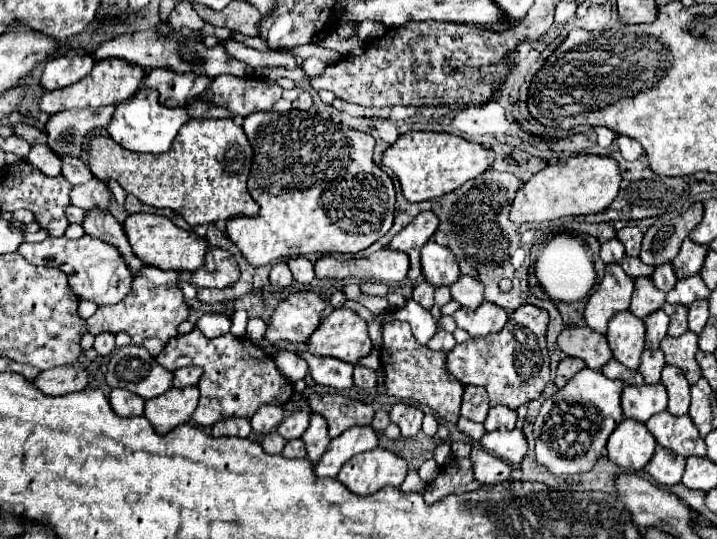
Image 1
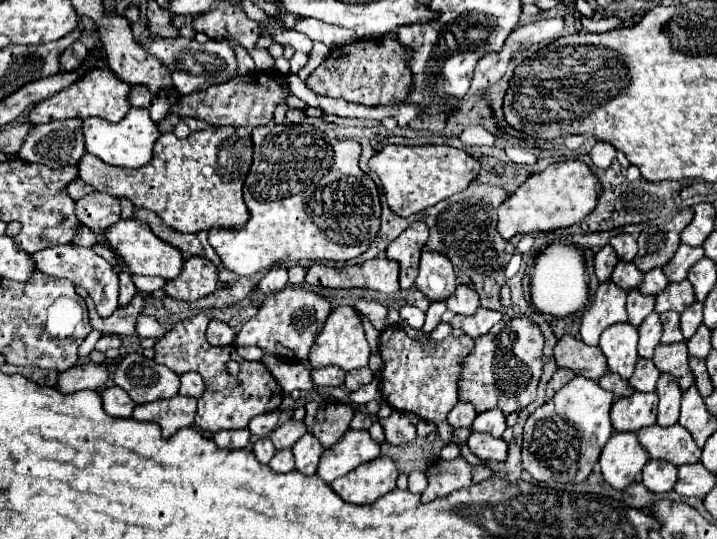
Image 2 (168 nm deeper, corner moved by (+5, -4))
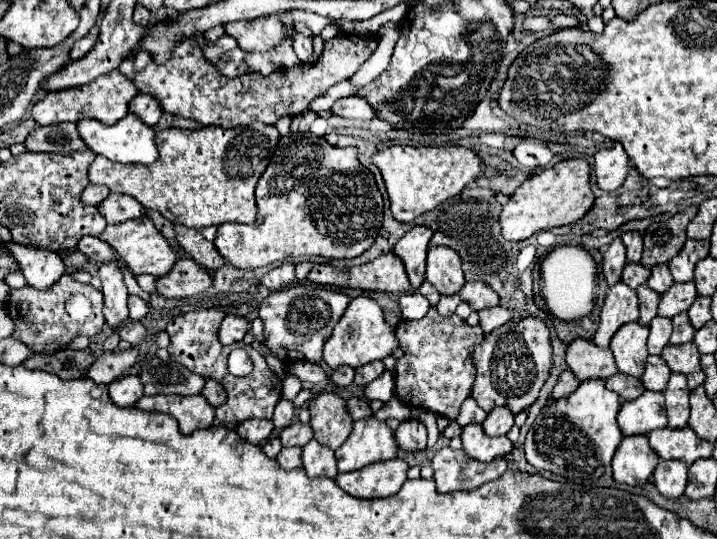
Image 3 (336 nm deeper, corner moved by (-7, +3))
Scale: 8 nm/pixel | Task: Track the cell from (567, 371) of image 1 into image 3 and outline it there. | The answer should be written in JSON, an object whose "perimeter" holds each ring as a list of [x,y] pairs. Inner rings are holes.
{"perimeter":[[[568,369],[558,377],[558,383],[556,383],[552,395],[554,395],[554,399],[562,399],[562,397],[570,395],[578,385],[580,385],[580,381],[574,375],[570,375],[570,369]]]}

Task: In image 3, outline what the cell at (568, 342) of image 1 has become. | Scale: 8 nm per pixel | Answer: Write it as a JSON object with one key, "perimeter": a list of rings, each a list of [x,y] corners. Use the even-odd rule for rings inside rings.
{"perimeter":[[[580,337],[568,343],[566,363],[580,381],[608,379],[618,373],[612,351],[608,347],[596,347],[596,343]]]}

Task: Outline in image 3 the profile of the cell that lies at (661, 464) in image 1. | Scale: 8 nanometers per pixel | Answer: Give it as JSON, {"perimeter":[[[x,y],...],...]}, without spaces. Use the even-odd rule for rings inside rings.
{"perimeter":[[[660,461],[656,471],[652,473],[652,483],[656,489],[668,497],[668,499],[678,499],[684,493],[686,487],[686,463],[664,463]]]}

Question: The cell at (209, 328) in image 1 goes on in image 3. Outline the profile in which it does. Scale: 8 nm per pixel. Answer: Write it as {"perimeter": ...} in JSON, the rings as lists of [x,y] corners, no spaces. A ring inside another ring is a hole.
{"perimeter":[[[226,315],[220,331],[218,331],[218,339],[222,345],[232,345],[244,339],[244,335],[248,333],[248,321],[244,317],[238,315]]]}

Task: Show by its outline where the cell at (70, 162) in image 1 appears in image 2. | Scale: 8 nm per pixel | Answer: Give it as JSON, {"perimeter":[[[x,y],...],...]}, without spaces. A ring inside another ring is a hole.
{"perimeter":[[[80,178],[68,184],[68,196],[70,196],[72,200],[80,200],[82,196],[86,196],[86,194],[92,194],[92,192],[94,192],[94,190],[92,190],[92,186],[84,184]]]}

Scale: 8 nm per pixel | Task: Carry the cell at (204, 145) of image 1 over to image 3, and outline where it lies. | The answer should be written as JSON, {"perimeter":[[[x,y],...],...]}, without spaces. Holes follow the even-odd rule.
{"perimeter":[[[250,123],[246,127],[200,127],[200,129],[178,129],[170,127],[156,133],[156,147],[160,157],[152,165],[122,165],[112,163],[96,155],[88,169],[90,183],[106,185],[114,193],[126,193],[138,199],[144,207],[160,211],[168,221],[182,223],[186,227],[204,229],[208,225],[222,225],[226,221],[232,223],[254,223],[256,221],[256,201],[254,201],[254,187],[264,173],[276,143],[278,143],[278,129],[274,125],[264,123]]]}

